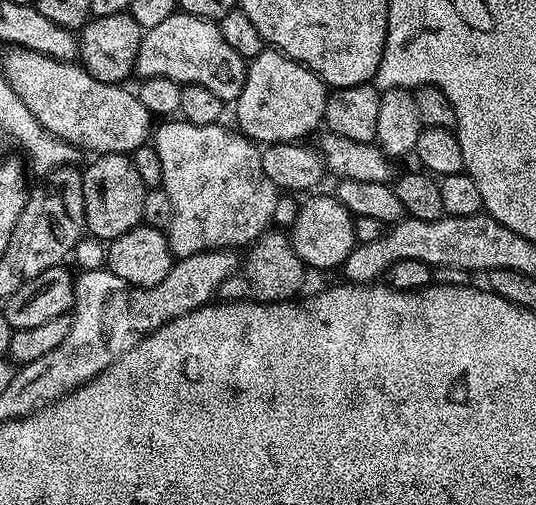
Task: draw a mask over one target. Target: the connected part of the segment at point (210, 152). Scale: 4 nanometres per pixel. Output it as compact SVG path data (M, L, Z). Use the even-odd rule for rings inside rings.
M168 119L161 123L164 124L161 126L159 124L155 128L152 137L152 145L159 155L159 161L162 162L163 181L161 183L161 188L168 193L168 197L170 197L170 202L172 203L173 219L170 221L166 234L169 249L172 251L173 256L176 259L181 259L182 257L190 257L194 253L202 253L203 251L211 250L222 251L225 249L236 249L239 248L238 245L244 247L255 242L256 239L269 228L274 208L280 196L279 188L276 188L276 186L273 185L273 182L266 176L266 171L262 168L261 150L259 149L259 146L237 130L234 130L233 128L231 128L232 130L226 129L222 127L223 125L218 123L206 126L196 126L183 119Z

